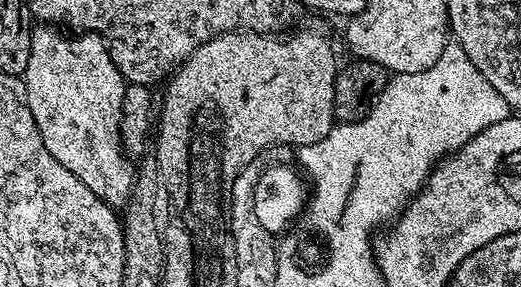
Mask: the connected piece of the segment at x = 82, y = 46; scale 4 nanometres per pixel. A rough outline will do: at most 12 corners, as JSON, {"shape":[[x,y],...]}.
{"shape":[[31,31],[21,75],[49,156],[106,206],[136,167],[100,34]]}

